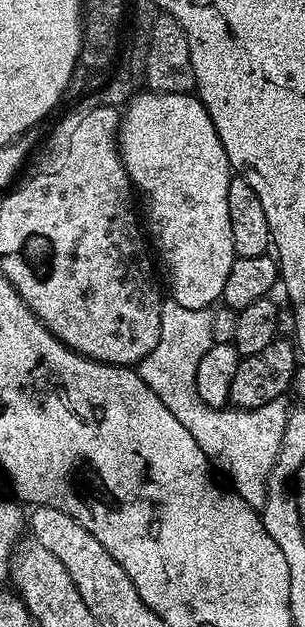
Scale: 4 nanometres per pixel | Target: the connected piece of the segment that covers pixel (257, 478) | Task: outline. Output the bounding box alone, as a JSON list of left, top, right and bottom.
[137,298,289,509]

